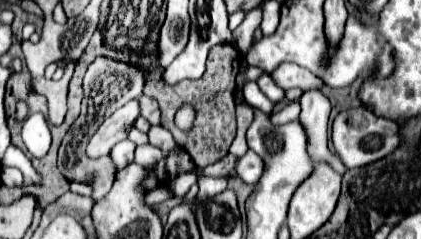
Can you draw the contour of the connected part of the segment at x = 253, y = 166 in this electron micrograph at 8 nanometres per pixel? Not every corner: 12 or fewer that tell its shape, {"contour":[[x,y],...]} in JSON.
{"contour":[[247,151],[235,171],[243,183],[255,185],[263,173],[263,161]]}

